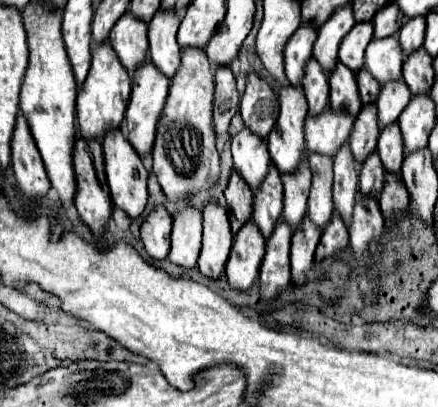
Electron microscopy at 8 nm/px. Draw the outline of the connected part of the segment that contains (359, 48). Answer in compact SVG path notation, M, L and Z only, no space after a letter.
M373 22L355 24L353 30L341 40L339 46L339 60L345 62L353 72L363 68L363 56L369 40L373 38Z

